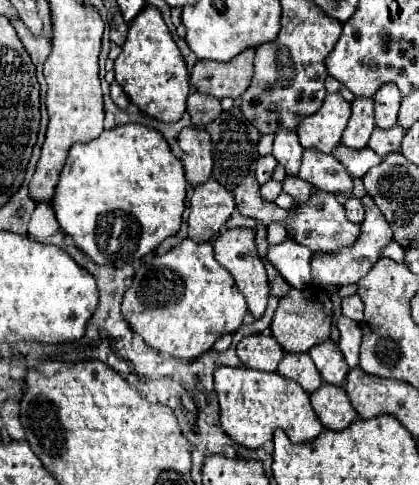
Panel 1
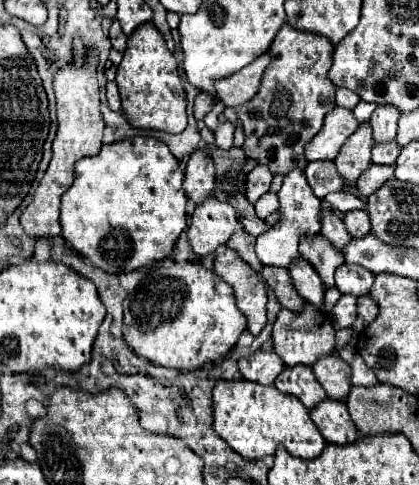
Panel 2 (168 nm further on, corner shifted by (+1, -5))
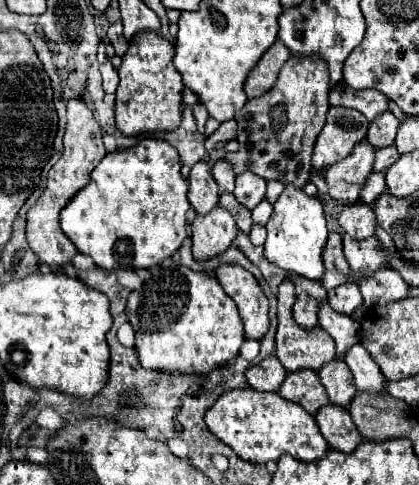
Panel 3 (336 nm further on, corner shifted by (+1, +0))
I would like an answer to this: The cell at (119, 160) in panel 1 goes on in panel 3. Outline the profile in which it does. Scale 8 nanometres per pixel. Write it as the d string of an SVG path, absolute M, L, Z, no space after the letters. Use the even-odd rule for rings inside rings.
M147 138L123 152L107 154L91 172L91 180L61 212L61 228L79 252L93 258L103 270L139 270L161 264L173 256L187 238L187 182L181 176L179 154L165 140Z

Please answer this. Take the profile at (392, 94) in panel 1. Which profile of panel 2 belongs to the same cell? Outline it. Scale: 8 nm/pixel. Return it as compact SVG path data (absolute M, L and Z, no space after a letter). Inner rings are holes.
M379 105L369 123L373 127L373 139L377 143L387 143L393 141L397 135L397 121L399 121L399 109L395 109L395 105Z

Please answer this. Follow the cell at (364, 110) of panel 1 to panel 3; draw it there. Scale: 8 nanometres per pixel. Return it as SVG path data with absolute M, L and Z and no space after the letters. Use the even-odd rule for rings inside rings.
M363 140L363 144L359 144L359 148L355 148L355 152L351 152L347 160L331 166L325 176L329 184L329 196L343 204L355 204L359 200L363 184L373 172L373 158L375 148L367 140Z

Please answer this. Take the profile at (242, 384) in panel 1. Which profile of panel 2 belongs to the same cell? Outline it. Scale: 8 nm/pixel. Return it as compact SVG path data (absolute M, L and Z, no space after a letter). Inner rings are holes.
M247 379L219 381L215 385L213 429L221 439L227 441L233 451L249 461L273 455L277 443L281 443L291 455L301 459L313 459L325 447L325 439L321 437L319 429L309 417L309 411L297 397L285 395L277 387L265 387Z

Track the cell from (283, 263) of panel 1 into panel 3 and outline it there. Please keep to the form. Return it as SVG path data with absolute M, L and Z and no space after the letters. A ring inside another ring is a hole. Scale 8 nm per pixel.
M323 304L319 310L319 322L321 328L327 330L331 334L331 338L335 340L335 350L339 360L343 360L343 356L347 354L347 350L357 344L357 332L359 332L359 324L355 326L355 322L349 316L343 316L339 312L335 312L329 304Z

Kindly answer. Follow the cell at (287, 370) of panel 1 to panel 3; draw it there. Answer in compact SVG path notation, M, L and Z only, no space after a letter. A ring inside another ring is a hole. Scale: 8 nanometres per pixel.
M299 370L299 372L287 374L285 382L279 388L279 394L285 400L291 400L291 402L303 406L307 412L311 412L311 416L315 416L315 412L319 408L329 404L327 392L325 392L323 384L319 382L317 372L313 372L313 370Z

